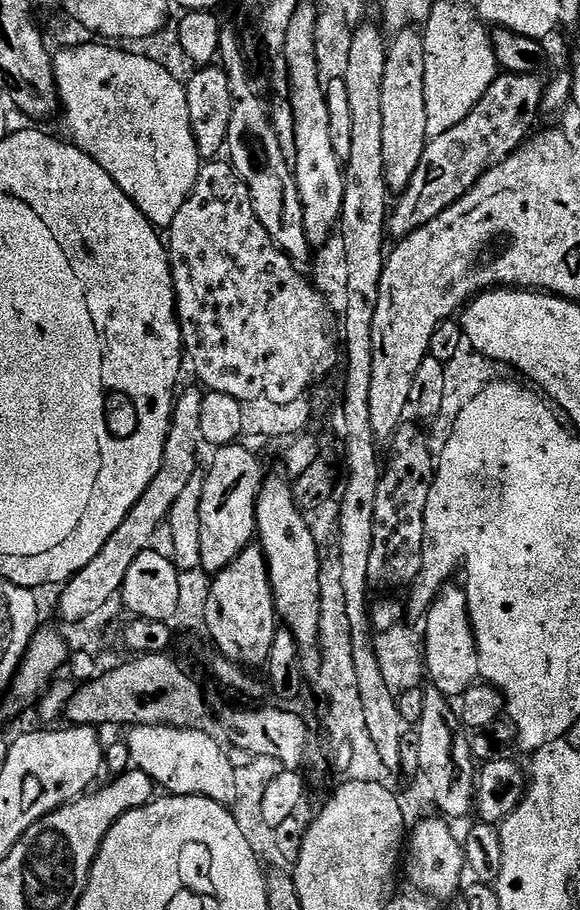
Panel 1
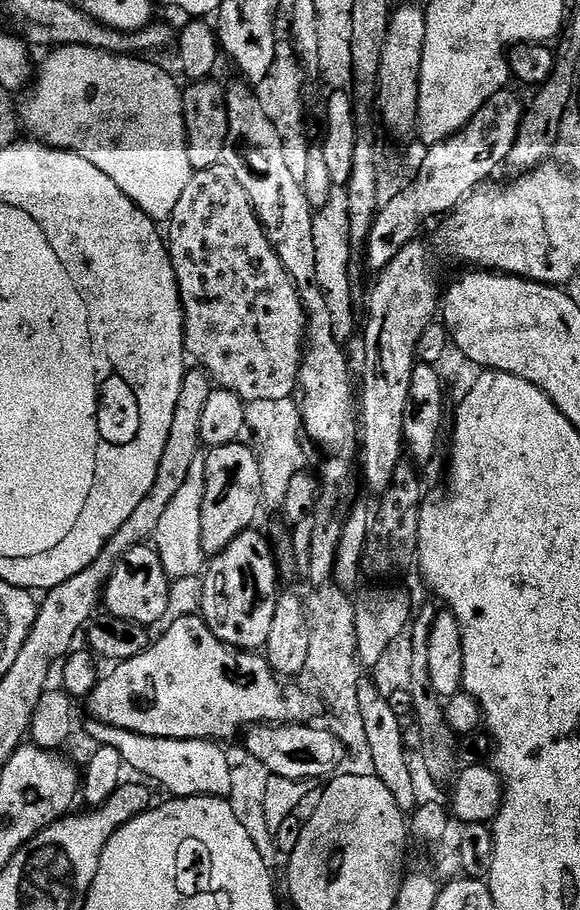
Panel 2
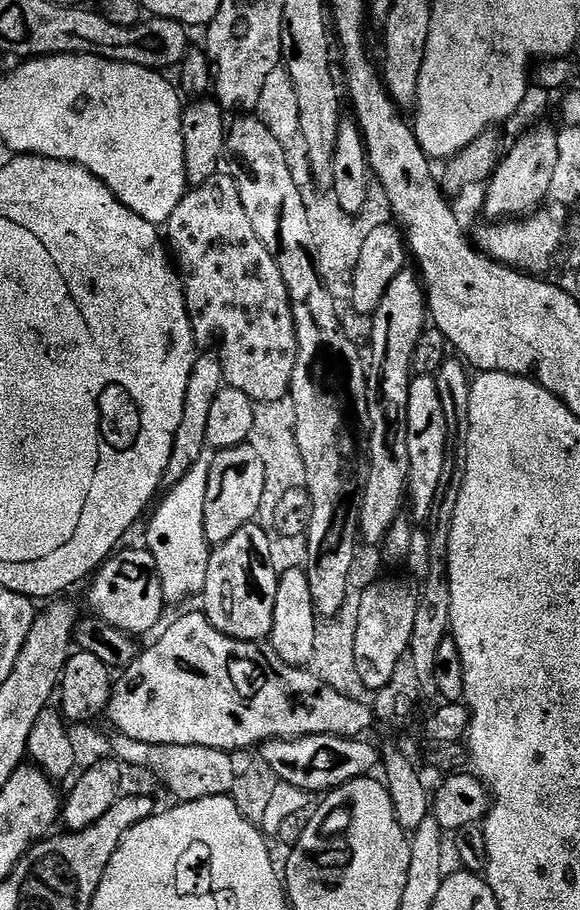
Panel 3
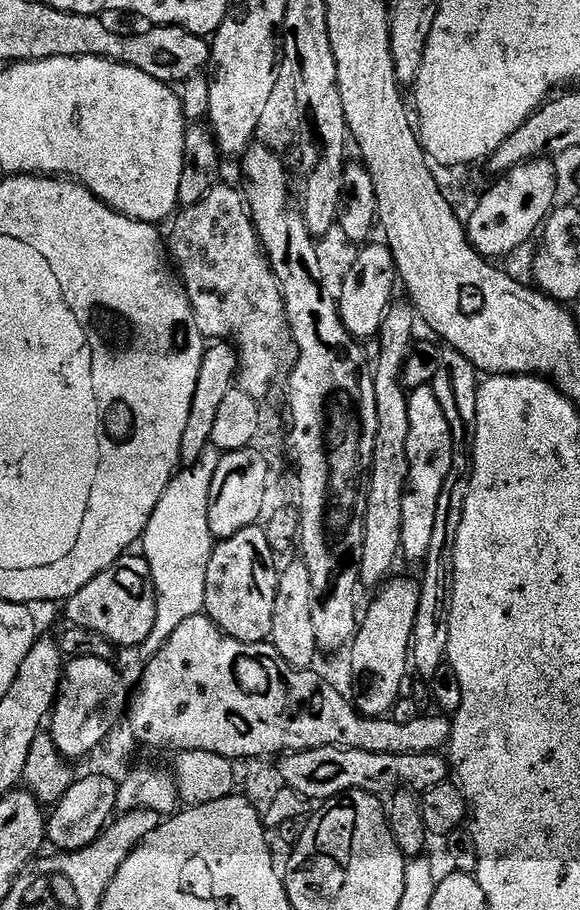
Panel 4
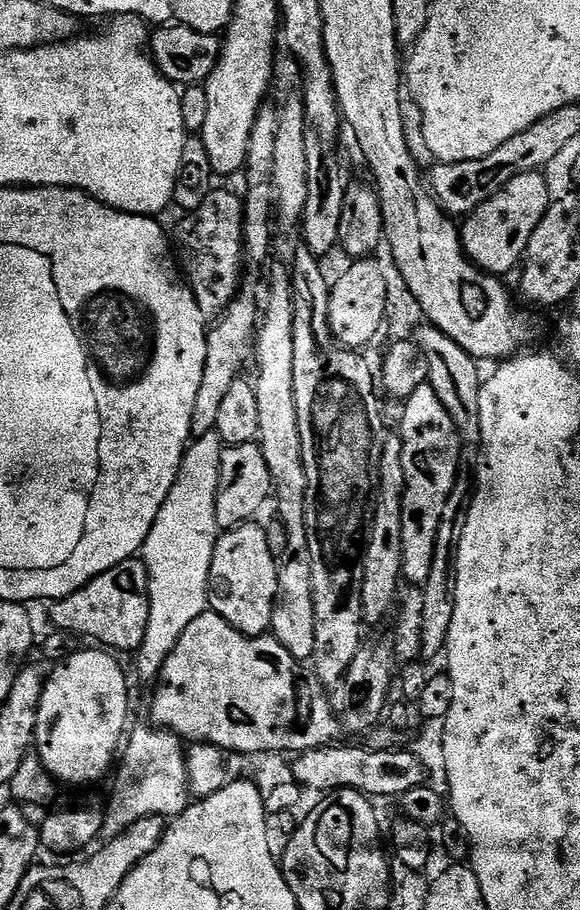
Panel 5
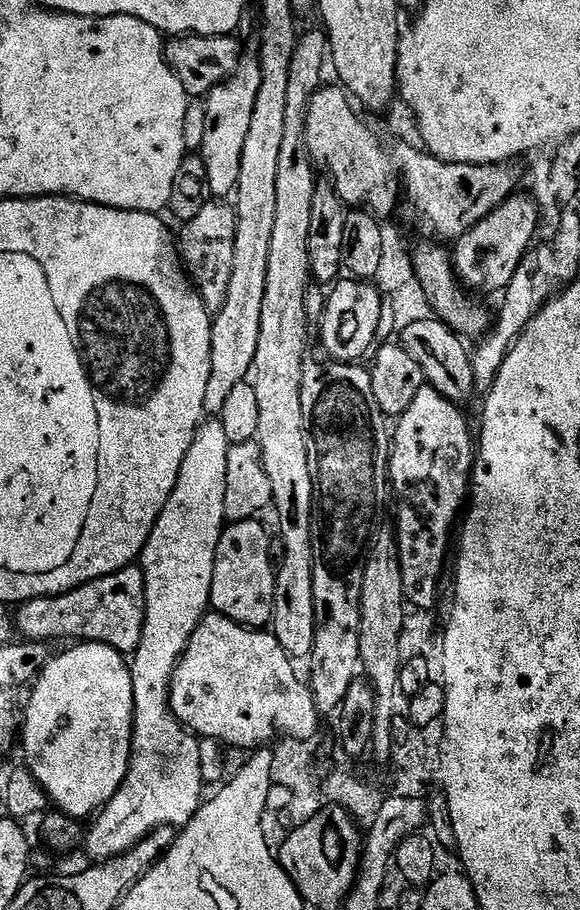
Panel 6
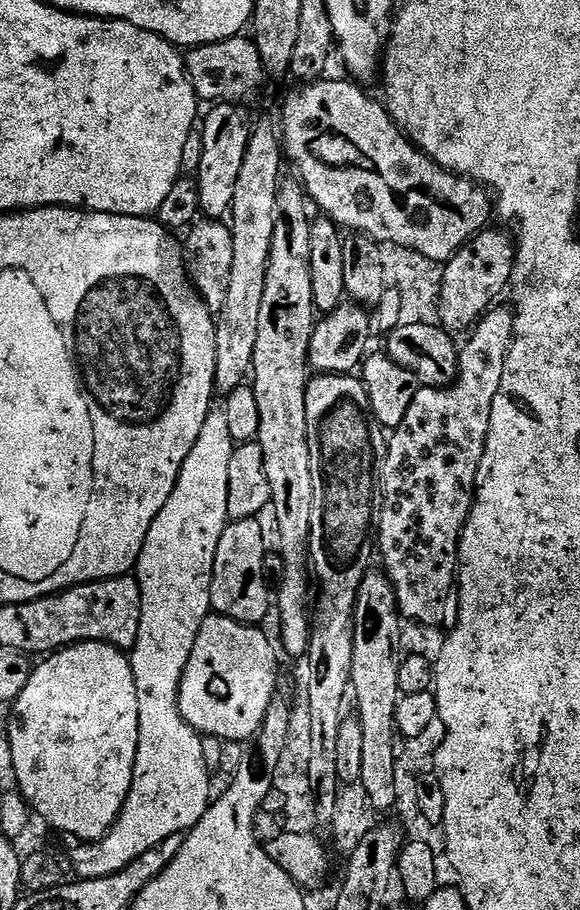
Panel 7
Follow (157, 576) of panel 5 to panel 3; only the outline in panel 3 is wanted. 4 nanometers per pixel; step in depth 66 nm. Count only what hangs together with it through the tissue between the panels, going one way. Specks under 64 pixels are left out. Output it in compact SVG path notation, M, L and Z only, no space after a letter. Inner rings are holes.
M205 450L198 458L198 462L194 462L194 466L190 466L186 478L182 478L182 482L178 482L174 487L167 489L163 493L163 496L165 495L164 501L162 501L162 496L159 503L155 505L155 508L157 507L156 513L154 513L155 508L151 513L151 516L153 516L152 521L148 524L148 541L146 541L146 547L148 553L154 558L156 569L162 582L164 598L168 602L172 602L172 600L184 600L187 596L199 597L204 591L206 570L208 569L208 558L210 555L210 545L204 533L204 511L206 510L206 486L210 478L212 458L213 453Z

